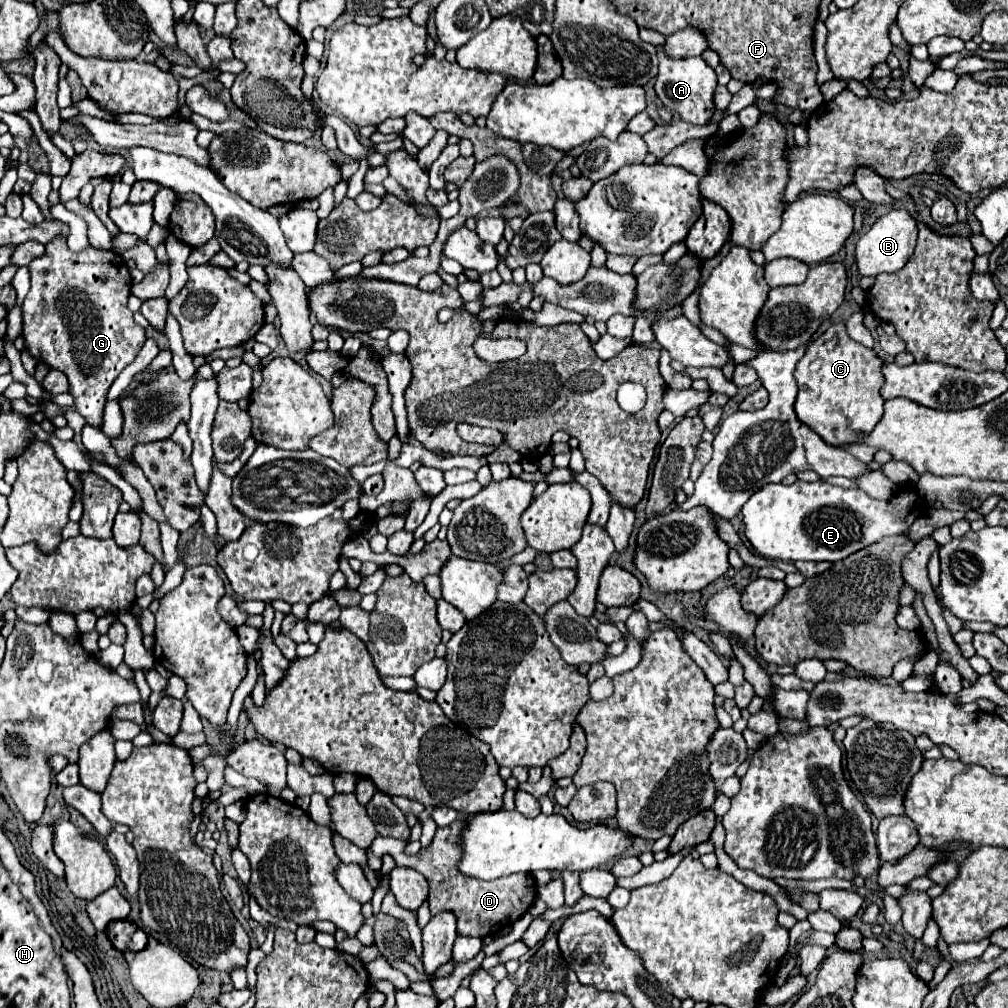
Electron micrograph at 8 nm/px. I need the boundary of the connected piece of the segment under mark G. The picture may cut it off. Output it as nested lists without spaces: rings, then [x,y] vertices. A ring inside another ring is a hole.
[[[54,237],[46,243],[46,251],[42,257],[36,257],[28,265],[30,273],[30,291],[24,299],[24,331],[22,337],[26,341],[26,349],[38,361],[50,365],[52,369],[62,371],[68,377],[68,393],[74,397],[74,407],[86,421],[100,429],[102,409],[106,403],[106,393],[118,373],[134,361],[140,353],[146,335],[144,329],[134,323],[132,311],[126,307],[132,277],[128,267],[122,263],[121,256],[111,250],[87,247],[80,253],[74,253],[66,245],[66,237]]]

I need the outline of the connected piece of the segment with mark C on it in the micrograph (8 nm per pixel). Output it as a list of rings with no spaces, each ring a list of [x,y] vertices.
[[[842,323],[832,325],[814,343],[808,345],[804,357],[794,369],[798,383],[796,415],[814,433],[818,433],[828,445],[842,447],[858,443],[868,435],[884,415],[884,401],[880,389],[884,375],[880,371],[882,359],[872,349],[852,341]]]

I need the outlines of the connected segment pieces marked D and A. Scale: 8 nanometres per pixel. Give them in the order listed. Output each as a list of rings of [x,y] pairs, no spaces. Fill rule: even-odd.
[[[456,819],[448,827],[438,827],[432,843],[426,849],[420,849],[416,855],[406,855],[404,847],[406,843],[394,837],[376,837],[374,845],[370,851],[378,857],[382,855],[392,855],[396,865],[400,867],[410,867],[422,873],[428,883],[430,883],[430,913],[438,915],[442,911],[450,911],[456,915],[456,931],[462,937],[494,937],[498,935],[504,927],[514,923],[518,917],[522,917],[534,897],[536,897],[536,887],[534,879],[528,873],[514,873],[512,877],[500,877],[494,881],[478,881],[470,877],[462,877],[456,867],[458,867],[458,831],[462,829],[462,819]]]
[[[658,47],[660,57],[660,69],[656,75],[656,95],[668,107],[672,113],[676,113],[682,121],[692,125],[706,125],[712,121],[712,115],[716,111],[714,107],[714,89],[716,89],[716,73],[710,69],[700,57],[690,57],[686,61],[674,61],[666,55],[662,55],[662,47]]]

